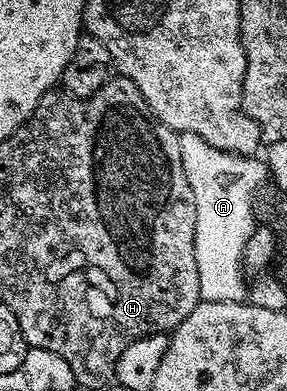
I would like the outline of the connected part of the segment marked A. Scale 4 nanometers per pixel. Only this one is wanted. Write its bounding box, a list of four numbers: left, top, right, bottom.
[179,132,268,302]

